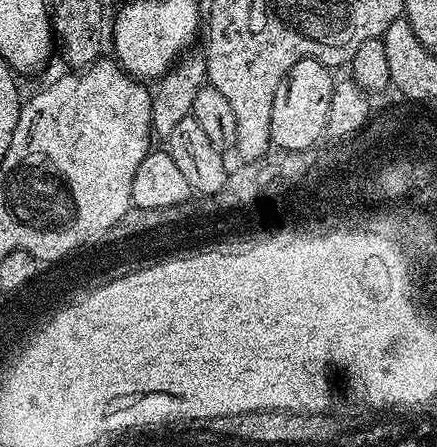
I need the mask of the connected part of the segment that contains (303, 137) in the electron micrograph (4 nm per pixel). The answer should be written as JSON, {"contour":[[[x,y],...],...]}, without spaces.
{"contour":[[[303,59],[287,71],[283,83],[279,83],[279,91],[275,91],[275,103],[271,107],[271,139],[278,150],[289,153],[301,150],[312,150],[316,141],[326,136],[329,128],[329,112],[331,111],[331,95],[335,88],[335,80],[330,66],[319,63],[315,59]]]}

